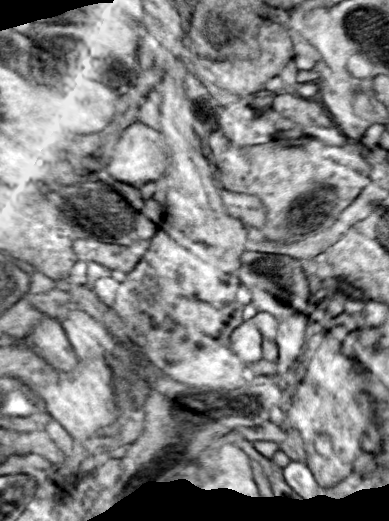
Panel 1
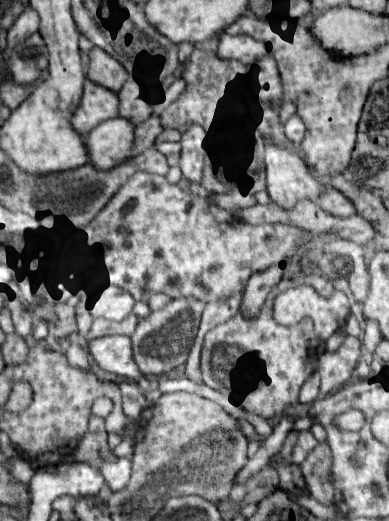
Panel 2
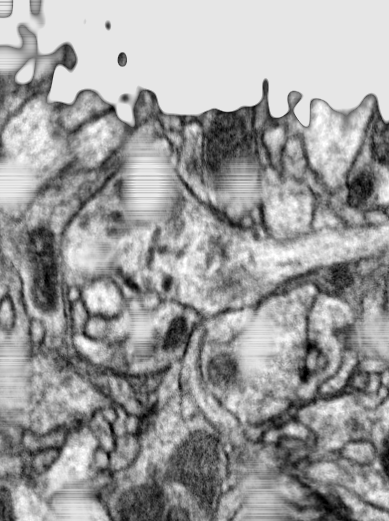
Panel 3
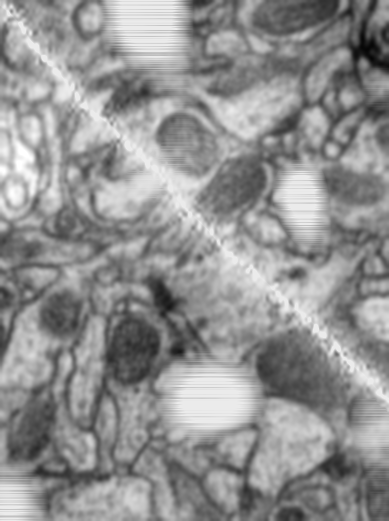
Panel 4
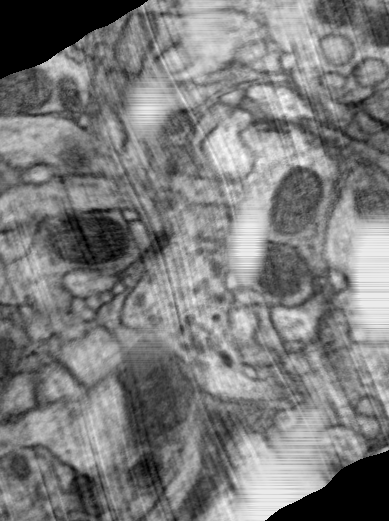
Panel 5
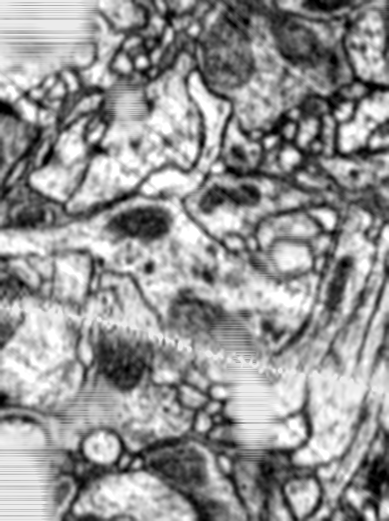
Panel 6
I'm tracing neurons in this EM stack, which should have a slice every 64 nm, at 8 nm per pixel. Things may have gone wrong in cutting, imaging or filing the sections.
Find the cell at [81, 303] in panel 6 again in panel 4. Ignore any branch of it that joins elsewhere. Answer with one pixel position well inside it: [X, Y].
[87, 386]

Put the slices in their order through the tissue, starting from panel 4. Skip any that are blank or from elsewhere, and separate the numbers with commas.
4, 5, 2, 1, 3, 6

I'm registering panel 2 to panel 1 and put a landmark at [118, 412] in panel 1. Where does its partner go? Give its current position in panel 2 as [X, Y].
[27, 186]

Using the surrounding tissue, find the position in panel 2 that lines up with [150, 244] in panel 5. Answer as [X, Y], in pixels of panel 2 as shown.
[224, 210]

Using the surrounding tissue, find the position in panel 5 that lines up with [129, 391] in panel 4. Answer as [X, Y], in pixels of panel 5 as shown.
[50, 255]

